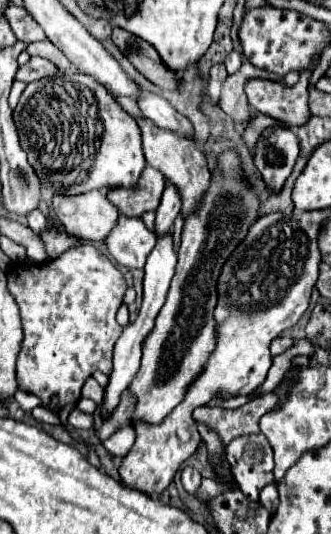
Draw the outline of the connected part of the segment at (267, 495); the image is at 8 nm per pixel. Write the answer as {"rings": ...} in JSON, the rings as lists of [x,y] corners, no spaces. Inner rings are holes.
{"rings":[[[268,484],[262,488],[262,494],[260,494],[260,502],[274,514],[276,512],[276,506],[278,506],[278,490],[276,490],[276,484]]]}

